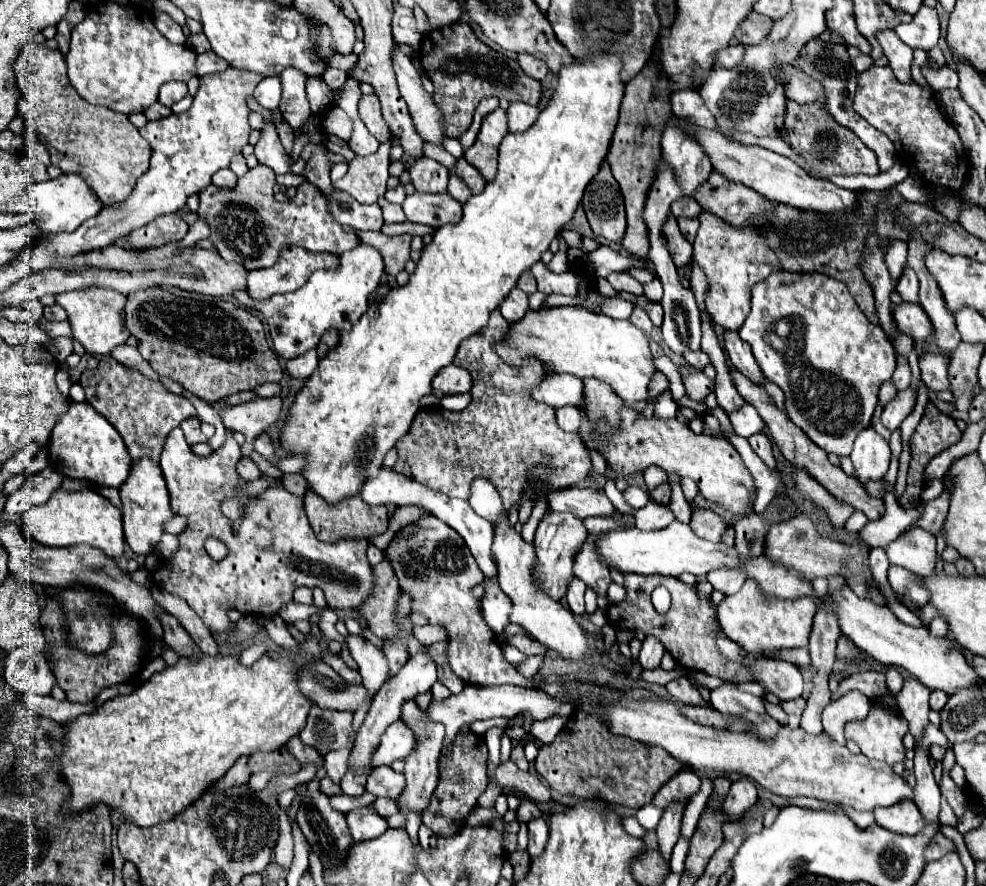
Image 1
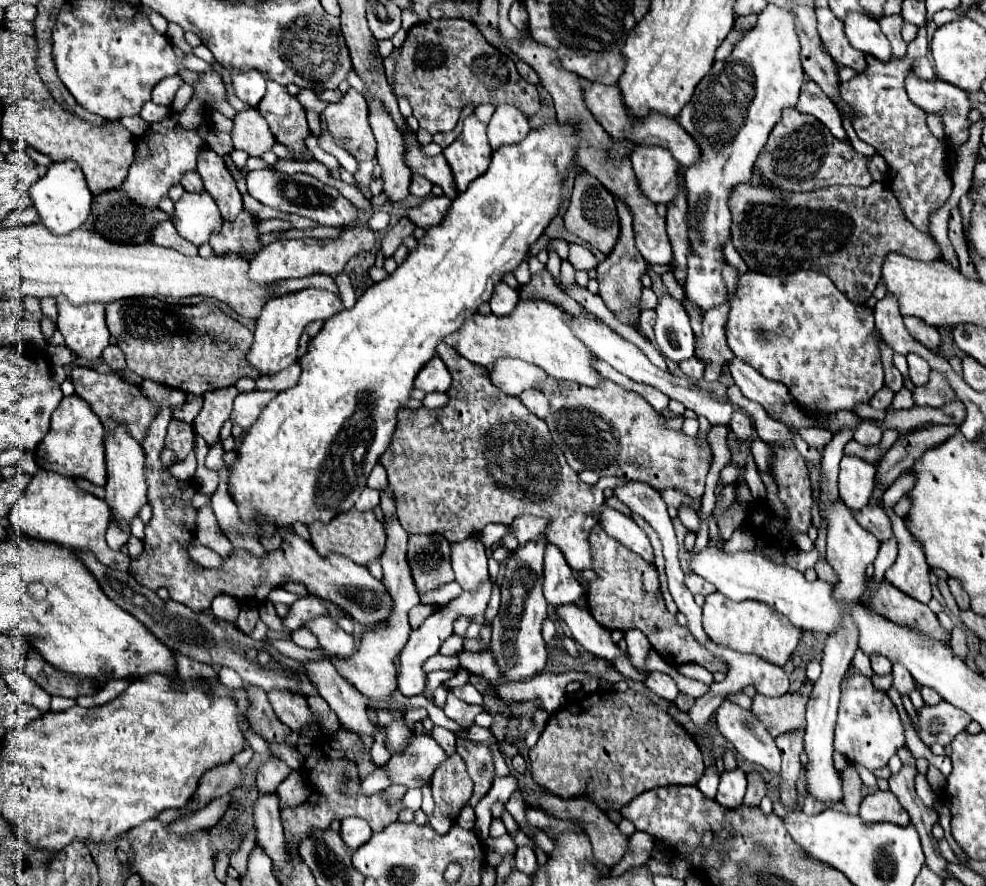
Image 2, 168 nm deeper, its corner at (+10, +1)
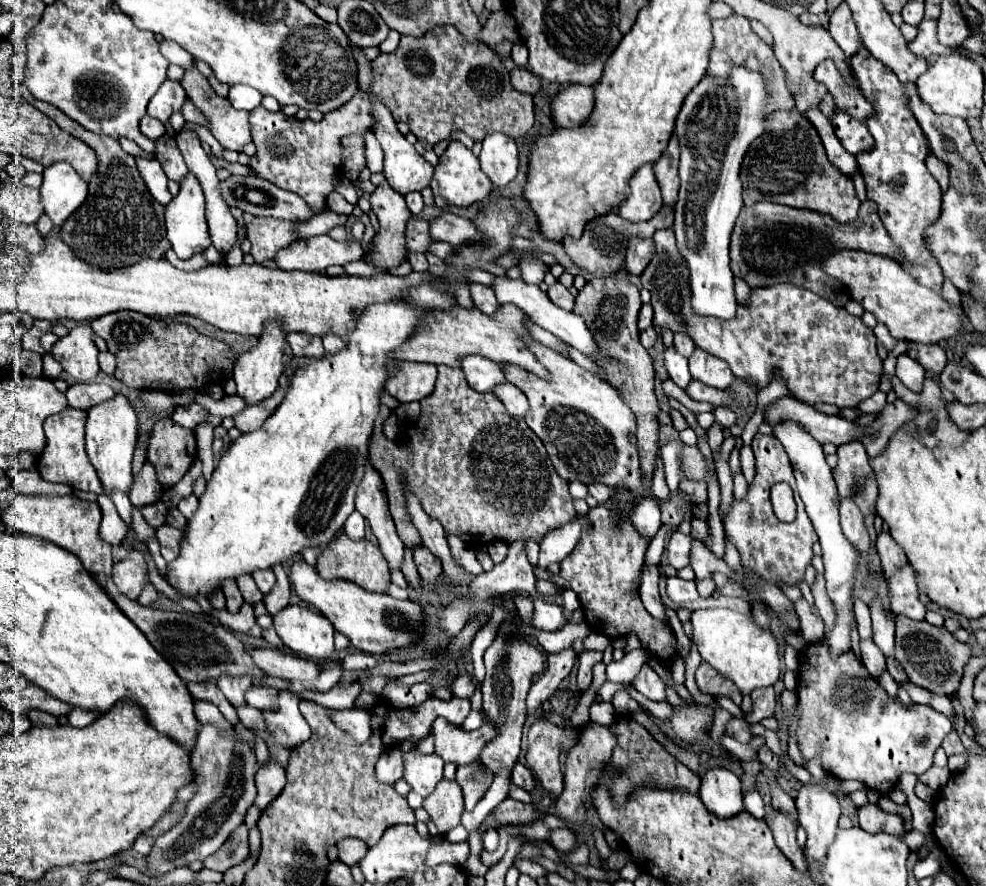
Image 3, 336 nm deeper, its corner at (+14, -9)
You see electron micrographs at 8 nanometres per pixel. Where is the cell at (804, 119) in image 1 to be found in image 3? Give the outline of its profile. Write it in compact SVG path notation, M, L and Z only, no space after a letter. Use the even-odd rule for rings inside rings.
M777 111L765 123L765 133L749 145L745 161L741 163L741 183L743 183L743 203L745 207L757 201L779 203L787 207L813 209L831 215L839 223L849 223L857 217L859 199L855 197L853 181L827 161L819 133L813 129L811 121L797 111Z

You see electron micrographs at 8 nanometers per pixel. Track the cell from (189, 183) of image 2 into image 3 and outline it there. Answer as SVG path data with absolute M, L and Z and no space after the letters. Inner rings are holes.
M167 135L167 137L161 137L155 141L155 159L161 163L161 167L169 179L181 181L187 175L187 165L183 161L173 137Z

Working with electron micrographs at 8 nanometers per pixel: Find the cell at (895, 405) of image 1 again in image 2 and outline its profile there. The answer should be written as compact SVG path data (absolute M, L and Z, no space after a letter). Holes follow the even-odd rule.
M863 419L861 425L855 429L855 441L863 445L875 445L881 441L881 429L877 429L873 419Z

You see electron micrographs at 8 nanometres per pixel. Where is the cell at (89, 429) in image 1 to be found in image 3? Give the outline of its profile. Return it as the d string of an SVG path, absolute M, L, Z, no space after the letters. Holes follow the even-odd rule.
M71 407L45 419L47 447L37 457L37 471L49 483L65 483L73 489L93 491L101 495L103 493L101 481L97 481L97 473L93 465L89 465L89 459L85 453L85 421L87 421L87 413L79 409L71 409Z

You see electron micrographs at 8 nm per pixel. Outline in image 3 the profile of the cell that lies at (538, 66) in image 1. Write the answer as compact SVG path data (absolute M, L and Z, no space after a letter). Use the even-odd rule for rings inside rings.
M515 67L511 71L511 85L521 91L521 93L529 93L535 95L541 89L541 79L535 73L529 73L529 69L521 69Z

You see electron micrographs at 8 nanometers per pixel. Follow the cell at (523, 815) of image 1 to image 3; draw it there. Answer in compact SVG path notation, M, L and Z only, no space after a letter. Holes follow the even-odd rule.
M555 829L555 831L551 831L551 841L553 841L553 847L559 853L569 853L577 845L575 833L571 829Z

